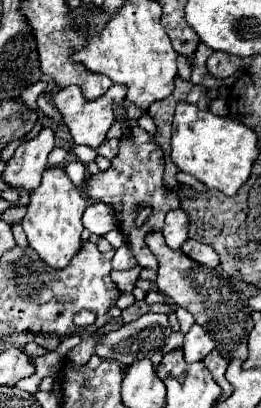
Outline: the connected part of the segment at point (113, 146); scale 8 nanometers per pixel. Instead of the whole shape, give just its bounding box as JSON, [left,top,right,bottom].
[96,140,118,160]

